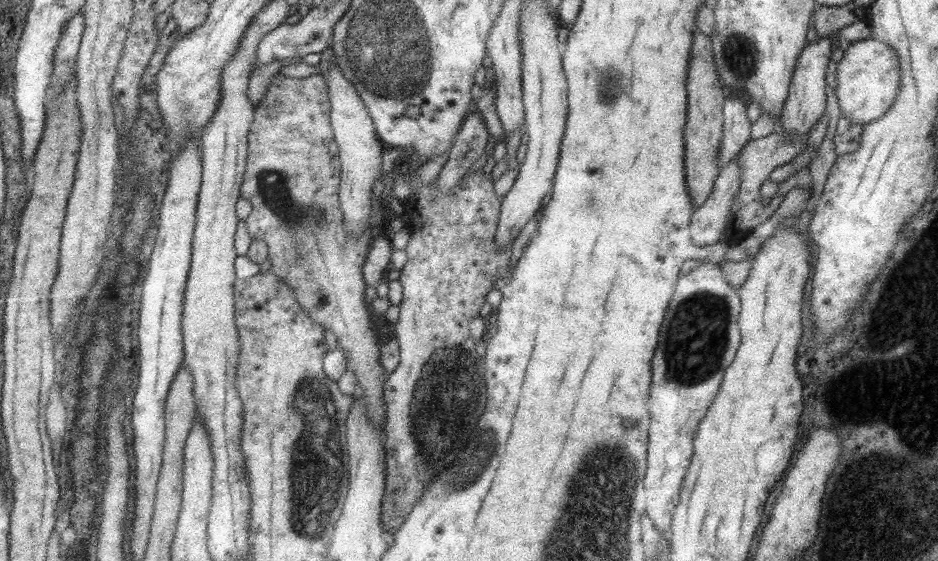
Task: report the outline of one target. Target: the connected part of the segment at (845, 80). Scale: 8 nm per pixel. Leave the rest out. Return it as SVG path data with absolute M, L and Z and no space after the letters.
M871 36L850 44L843 58L837 62L837 90L842 116L852 124L866 124L882 118L896 101L900 92L900 58L896 50L886 42L880 42Z

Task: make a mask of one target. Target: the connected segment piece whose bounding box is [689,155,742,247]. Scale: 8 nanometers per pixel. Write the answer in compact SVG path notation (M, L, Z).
M738 155L724 164L714 181L714 189L704 204L696 208L689 222L689 234L696 246L707 247L719 242L727 225L730 207L740 190Z

